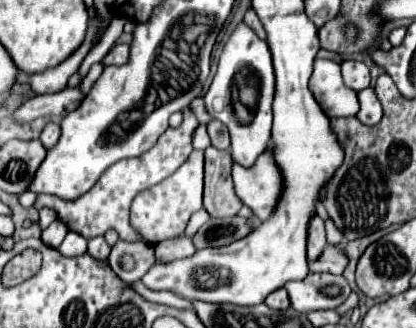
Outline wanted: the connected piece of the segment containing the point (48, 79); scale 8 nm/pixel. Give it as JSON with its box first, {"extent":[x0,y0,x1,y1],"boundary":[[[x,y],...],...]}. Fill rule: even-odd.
{"extent":[17,18,99,94],"boundary":[[[95,18],[95,20],[91,22],[91,26],[89,26],[87,38],[85,38],[85,42],[81,44],[81,48],[77,48],[65,62],[61,62],[59,66],[55,66],[55,68],[51,68],[51,70],[41,72],[41,74],[31,74],[31,76],[27,76],[27,74],[23,72],[23,74],[19,74],[17,82],[29,82],[31,88],[33,88],[33,92],[37,92],[37,94],[51,94],[51,92],[59,92],[61,88],[67,88],[69,76],[77,72],[79,62],[87,56],[87,52],[89,52],[89,48],[91,48],[91,40],[93,40],[93,36],[95,36],[95,32],[97,32],[97,24],[99,24],[99,22],[97,22],[97,18]]]}

